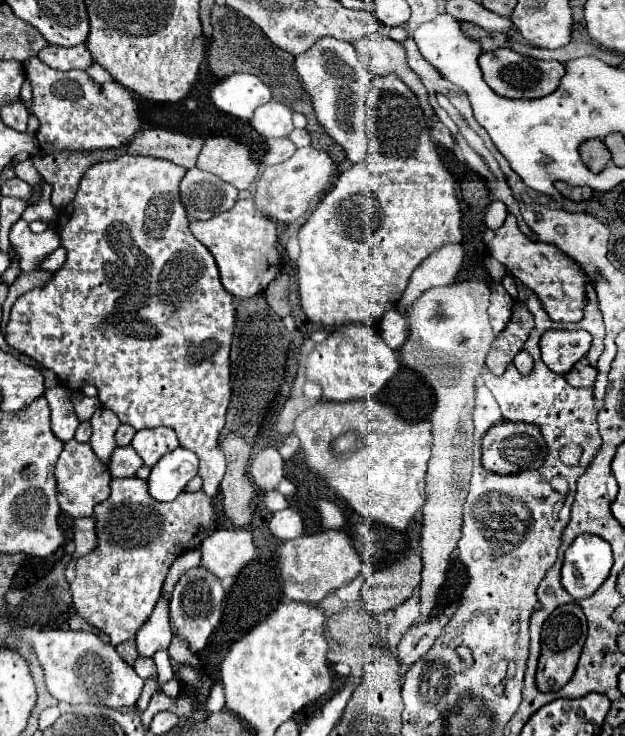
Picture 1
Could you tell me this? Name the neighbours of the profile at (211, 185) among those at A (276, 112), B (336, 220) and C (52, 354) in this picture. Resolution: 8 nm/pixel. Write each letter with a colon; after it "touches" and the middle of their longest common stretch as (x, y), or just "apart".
A: apart
B: apart
C: touches (180, 195)

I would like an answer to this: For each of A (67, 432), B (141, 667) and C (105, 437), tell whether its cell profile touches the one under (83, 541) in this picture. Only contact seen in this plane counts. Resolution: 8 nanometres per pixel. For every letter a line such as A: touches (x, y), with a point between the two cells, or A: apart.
A: apart
B: apart
C: apart

